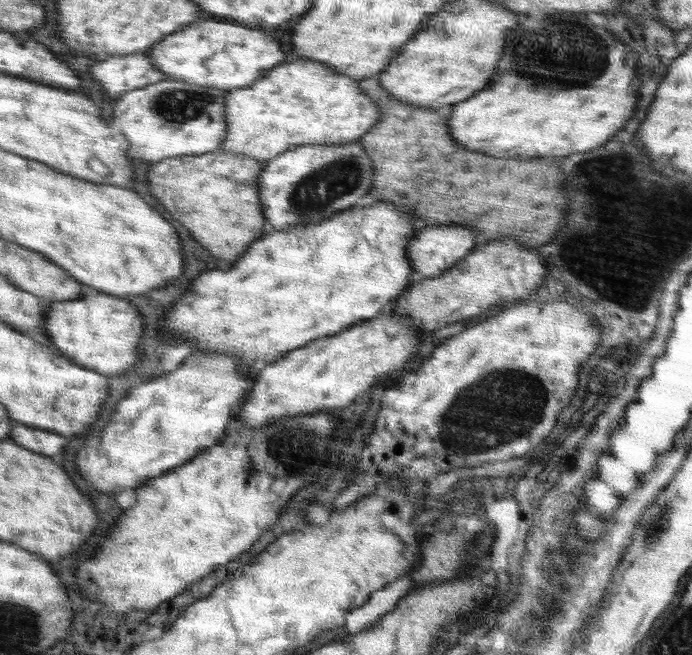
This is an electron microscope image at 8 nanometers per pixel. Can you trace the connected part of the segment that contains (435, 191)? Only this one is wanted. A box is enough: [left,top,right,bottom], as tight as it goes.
[358,74,566,249]

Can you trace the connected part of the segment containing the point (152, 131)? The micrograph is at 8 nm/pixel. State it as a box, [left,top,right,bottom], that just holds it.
[110,78,226,162]

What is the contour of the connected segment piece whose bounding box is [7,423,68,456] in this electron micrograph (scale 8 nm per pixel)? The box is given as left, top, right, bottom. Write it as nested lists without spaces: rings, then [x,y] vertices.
[[[15,423],[14,430],[10,432],[7,440],[24,444],[24,448],[46,454],[46,456],[56,456],[56,454],[62,454],[64,448],[68,446],[66,438],[55,432]]]

